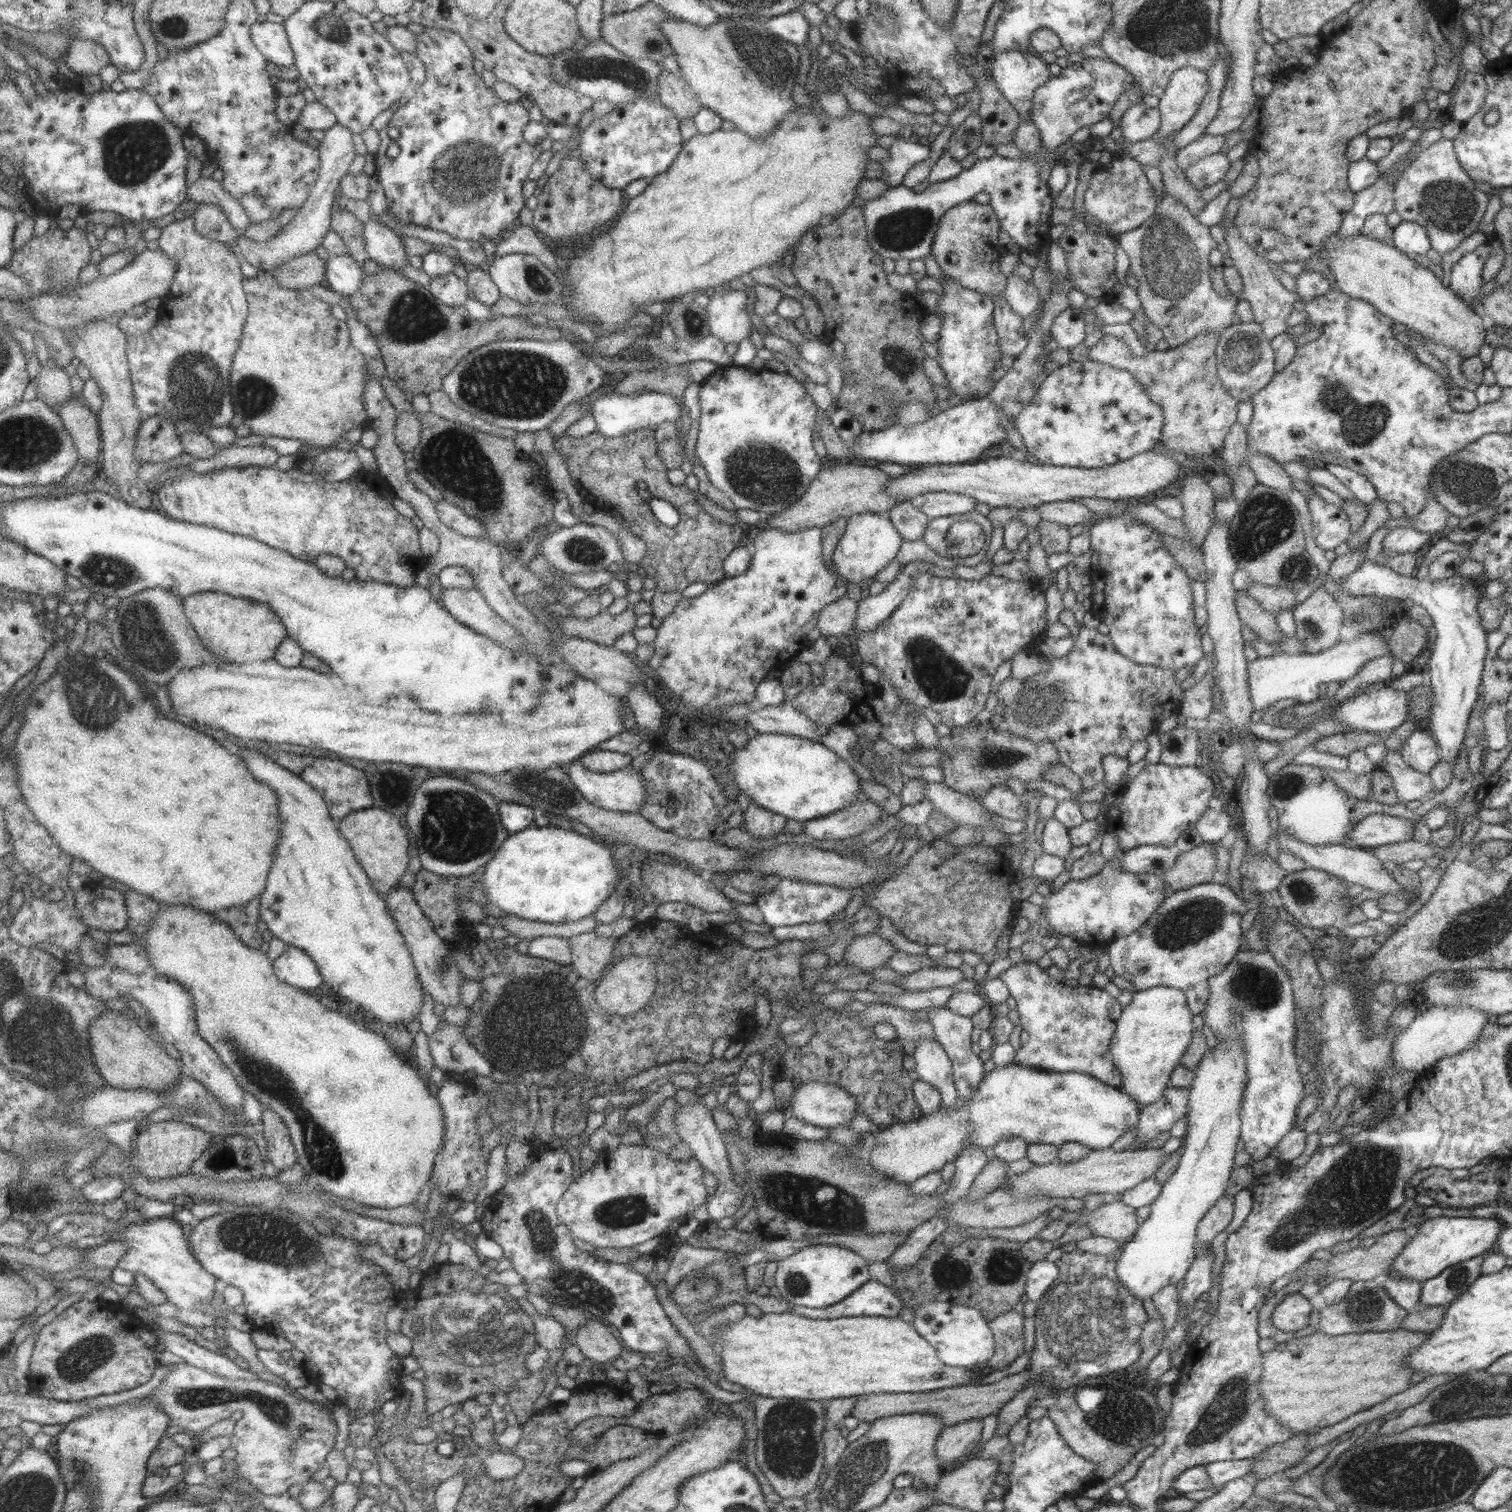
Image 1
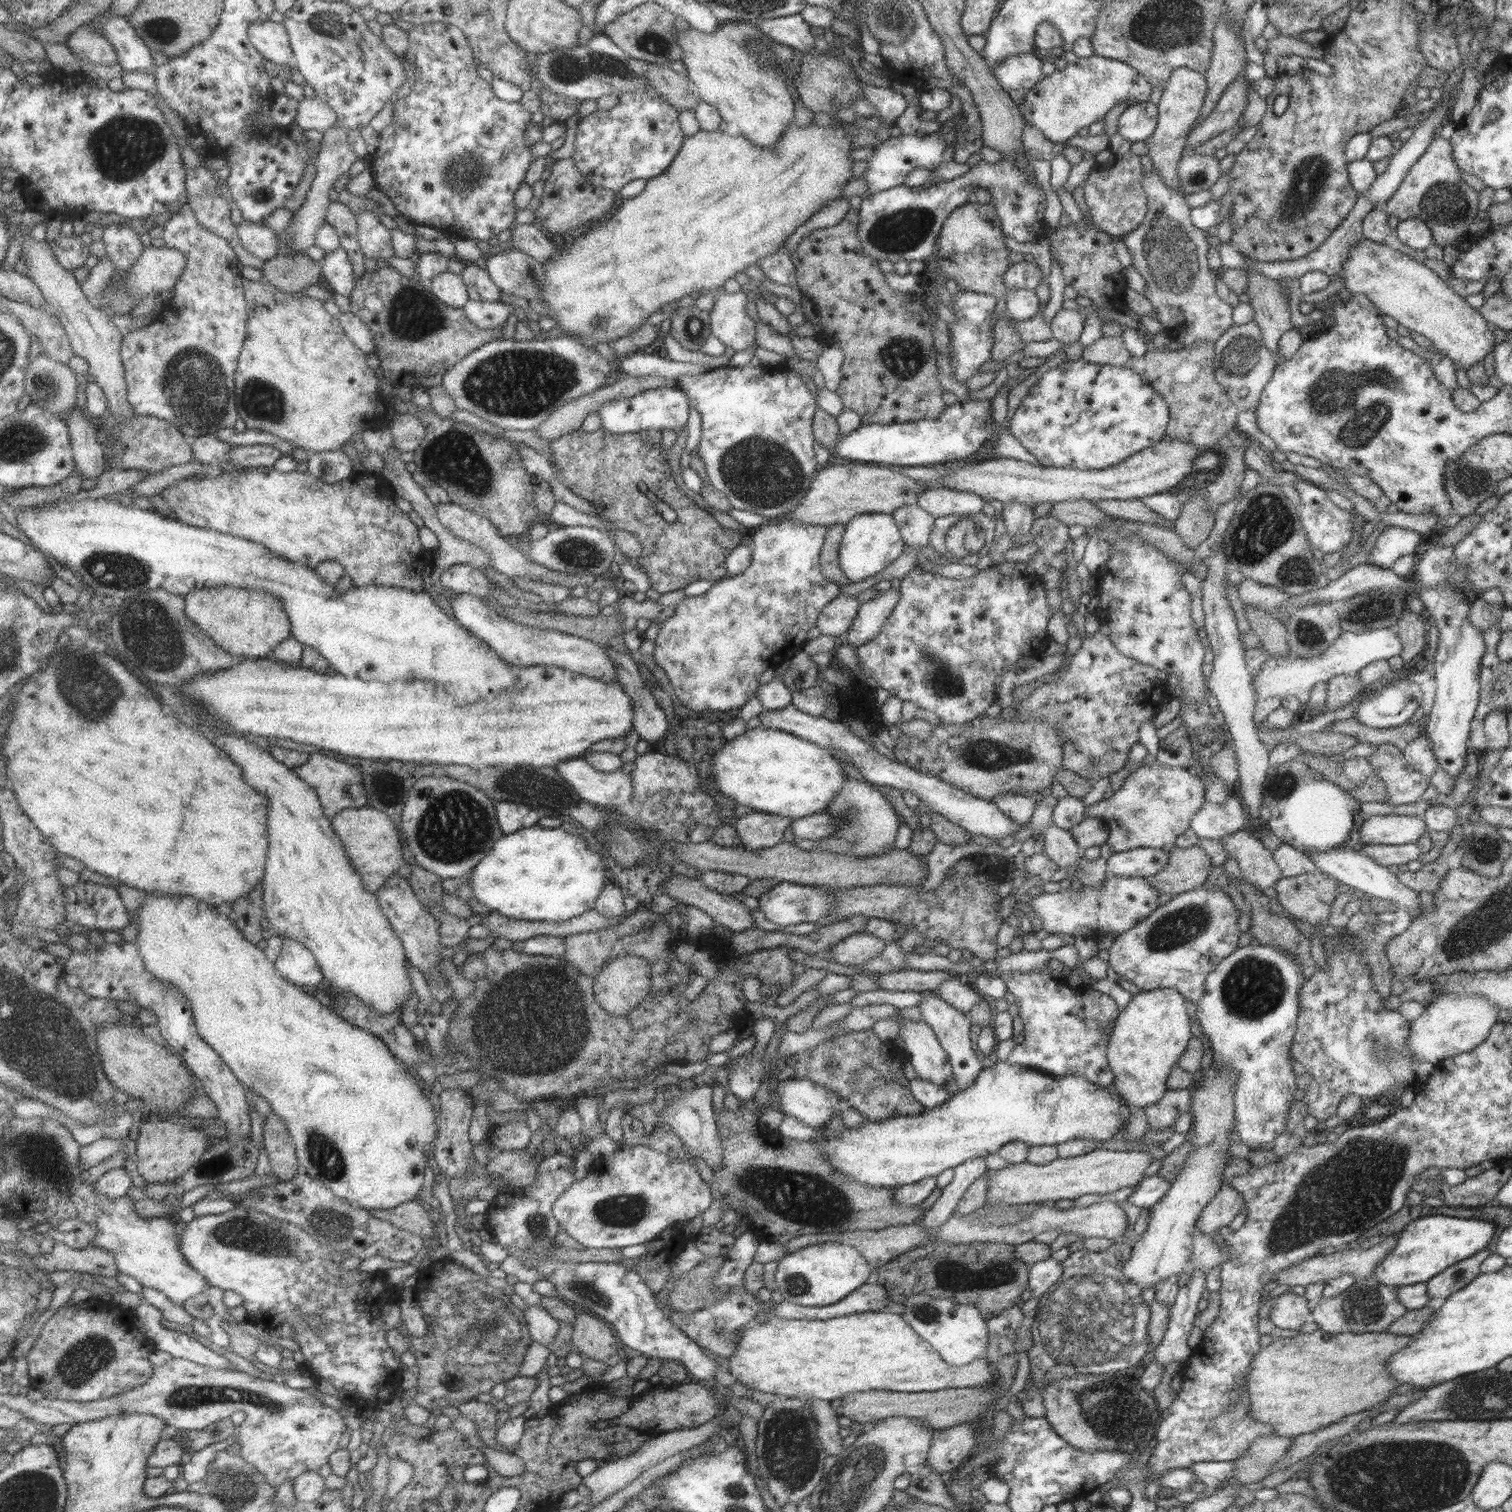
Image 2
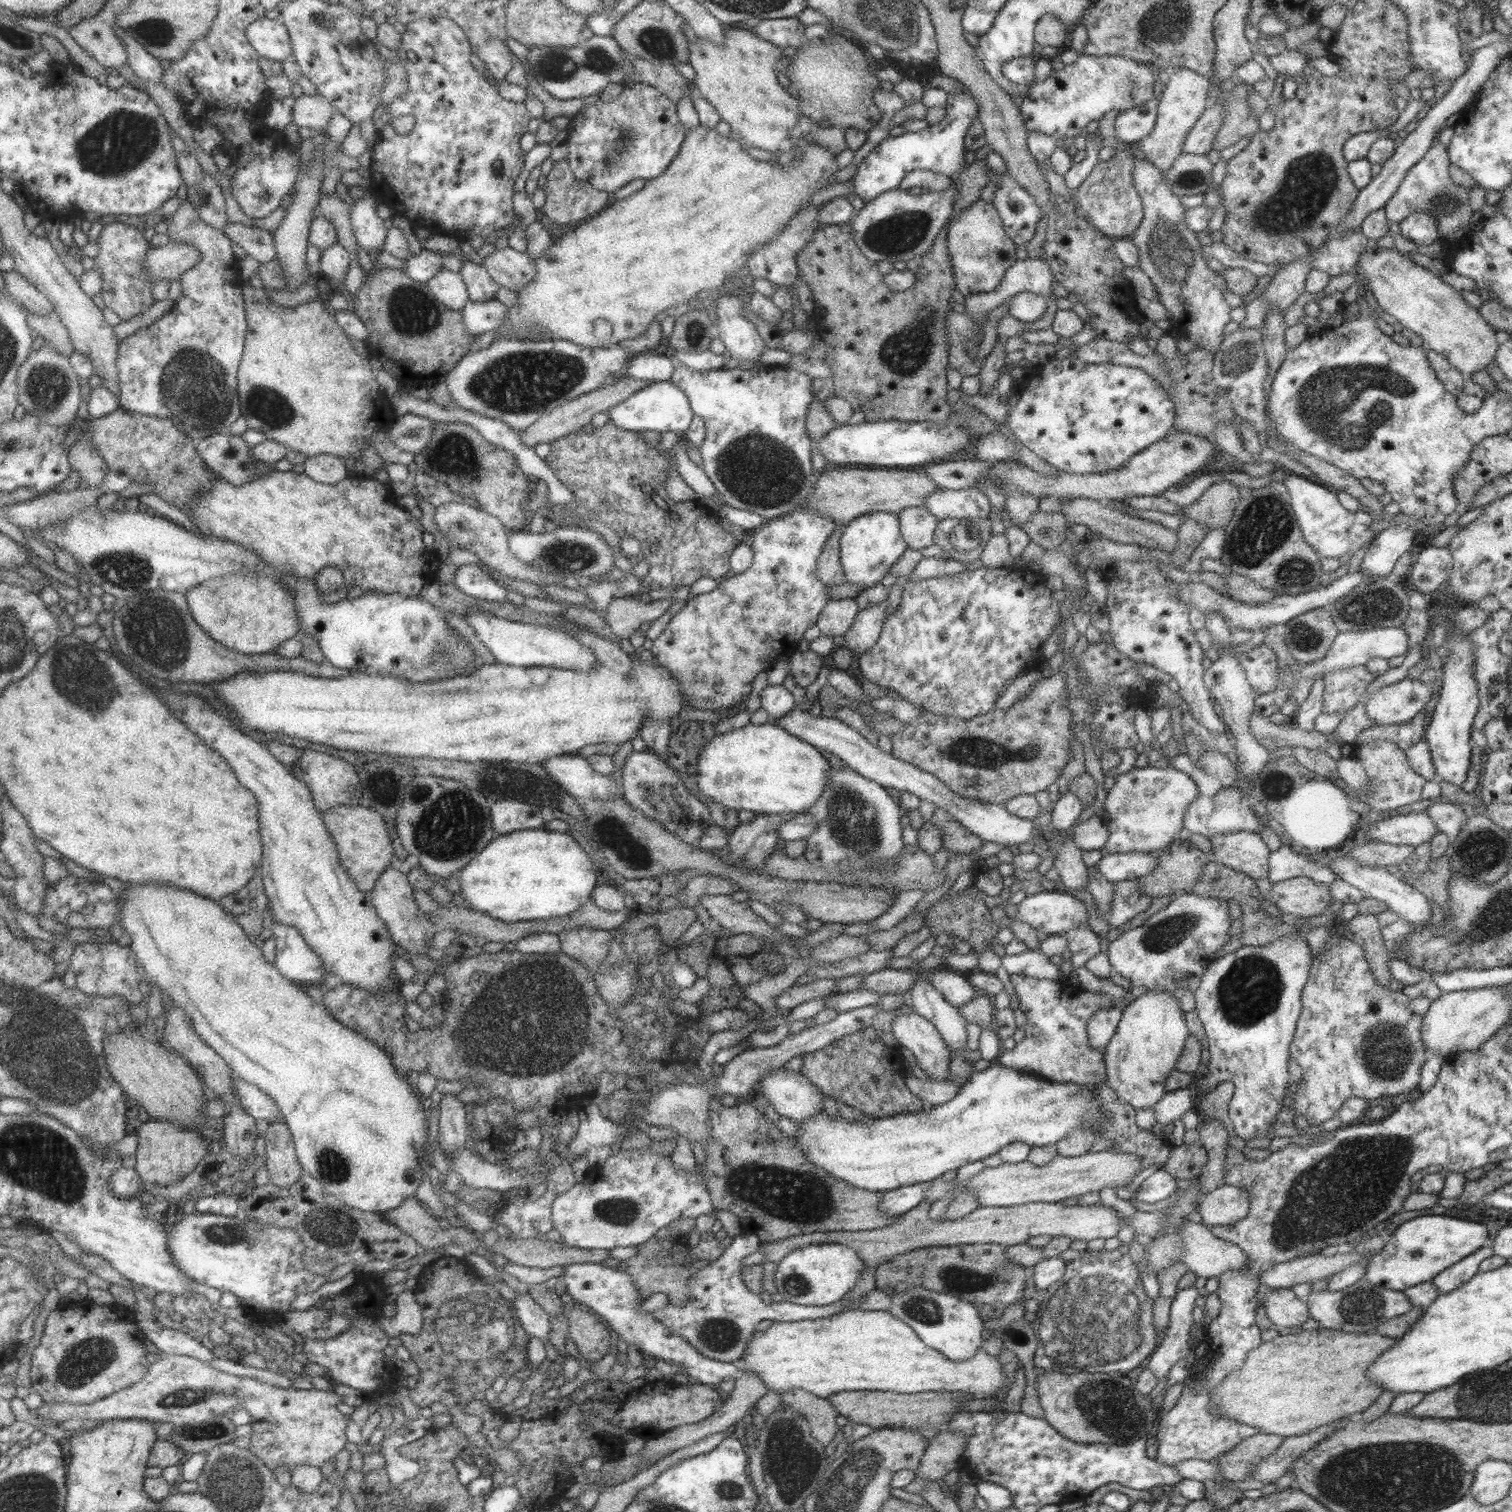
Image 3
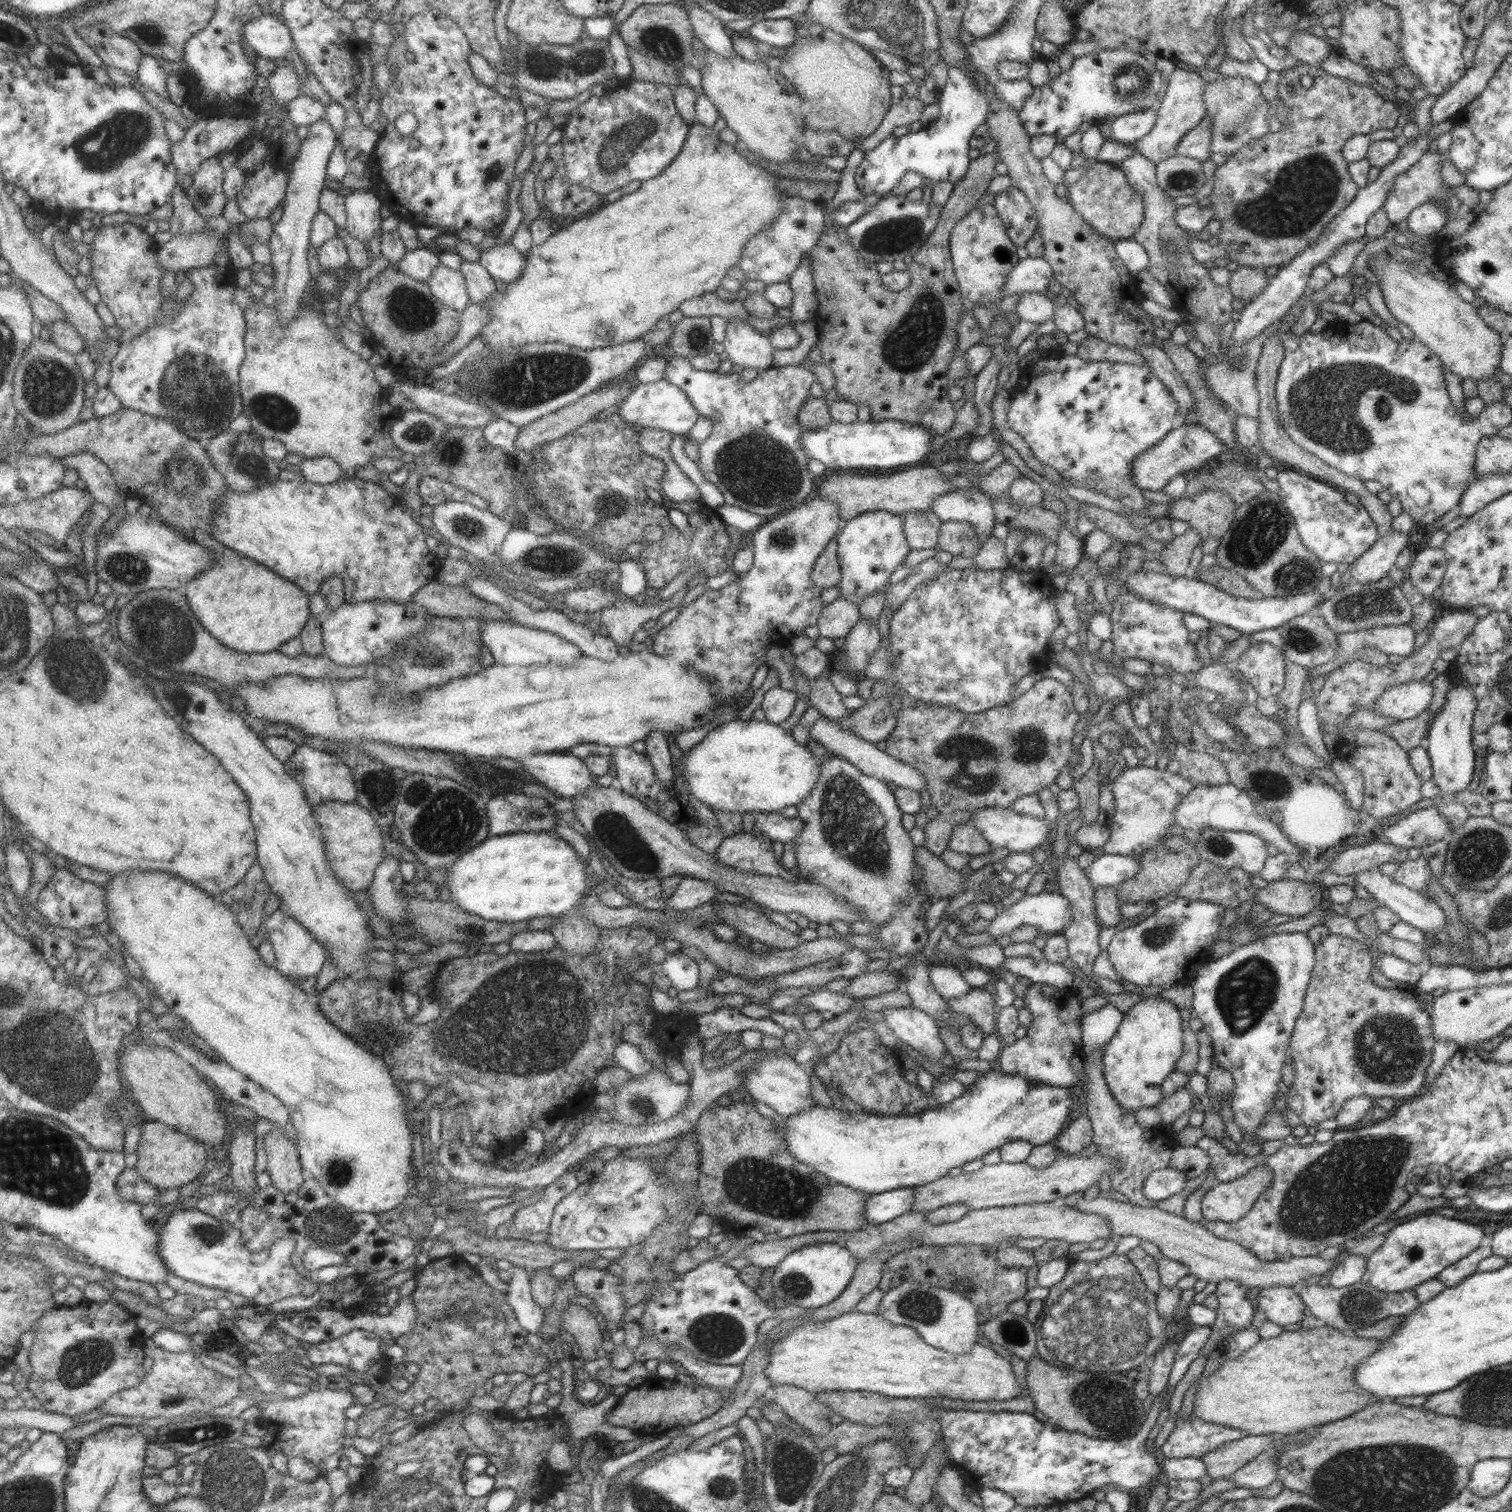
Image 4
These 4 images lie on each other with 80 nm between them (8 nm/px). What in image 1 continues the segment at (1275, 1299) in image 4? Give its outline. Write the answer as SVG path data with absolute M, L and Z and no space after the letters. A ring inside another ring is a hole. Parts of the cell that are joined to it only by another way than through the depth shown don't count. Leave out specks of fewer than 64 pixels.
M1289 1293L1272 1310L1270 1320L1276 1330L1294 1333L1307 1326L1311 1306L1300 1293Z

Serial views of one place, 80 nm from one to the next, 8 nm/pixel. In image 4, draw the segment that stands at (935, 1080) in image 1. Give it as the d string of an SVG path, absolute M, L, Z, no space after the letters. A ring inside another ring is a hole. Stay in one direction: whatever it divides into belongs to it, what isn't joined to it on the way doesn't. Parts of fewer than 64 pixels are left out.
M911 1007L891 1008L883 1012L883 1022L895 1033L901 1044L911 1046L927 1060L941 1064L945 1046L939 1039L939 1026L936 1020Z

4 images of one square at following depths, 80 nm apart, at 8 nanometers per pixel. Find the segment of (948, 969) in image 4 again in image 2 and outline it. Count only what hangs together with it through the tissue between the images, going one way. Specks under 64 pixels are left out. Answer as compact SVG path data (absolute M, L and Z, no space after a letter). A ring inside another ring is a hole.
M955 975L938 984L936 991L939 992L941 1000L963 1014L971 1010L975 1004L979 1003L979 999L983 998L974 990L969 980L955 977Z

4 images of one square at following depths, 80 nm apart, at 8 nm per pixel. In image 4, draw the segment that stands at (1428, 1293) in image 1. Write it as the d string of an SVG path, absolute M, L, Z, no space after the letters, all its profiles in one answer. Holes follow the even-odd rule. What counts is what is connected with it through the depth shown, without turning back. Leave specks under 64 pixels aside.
M1484 1236L1478 1247L1469 1252L1467 1256L1460 1258L1457 1262L1445 1267L1436 1277L1447 1287L1453 1288L1459 1284L1464 1278L1476 1271L1478 1262L1492 1254L1491 1238Z

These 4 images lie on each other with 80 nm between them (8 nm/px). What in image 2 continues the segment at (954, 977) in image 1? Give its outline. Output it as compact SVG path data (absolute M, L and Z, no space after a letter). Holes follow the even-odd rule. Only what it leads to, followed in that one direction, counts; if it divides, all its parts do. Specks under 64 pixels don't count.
M905 968L897 972L881 973L879 977L875 976L879 990L912 991L923 993L923 991L935 992L938 984L941 984L946 978L952 978L953 973L942 970L913 970Z

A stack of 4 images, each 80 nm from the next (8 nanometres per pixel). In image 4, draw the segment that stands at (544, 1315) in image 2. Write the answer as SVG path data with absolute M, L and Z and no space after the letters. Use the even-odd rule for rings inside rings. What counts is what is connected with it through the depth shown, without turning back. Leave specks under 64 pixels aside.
M515 1266L507 1284L506 1303L513 1311L518 1325L528 1334L538 1335L544 1319L544 1310L532 1299L529 1271Z

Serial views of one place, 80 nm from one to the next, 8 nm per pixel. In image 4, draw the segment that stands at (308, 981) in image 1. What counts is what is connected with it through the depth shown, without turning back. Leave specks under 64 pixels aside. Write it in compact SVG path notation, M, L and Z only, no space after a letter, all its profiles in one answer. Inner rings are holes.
M278 908L270 916L265 916L264 927L269 935L268 939L273 942L276 950L277 962L275 967L286 977L298 982L321 974L321 970L323 970L323 966L325 966L329 956L328 948L324 944L319 943L299 921L285 915L285 911Z

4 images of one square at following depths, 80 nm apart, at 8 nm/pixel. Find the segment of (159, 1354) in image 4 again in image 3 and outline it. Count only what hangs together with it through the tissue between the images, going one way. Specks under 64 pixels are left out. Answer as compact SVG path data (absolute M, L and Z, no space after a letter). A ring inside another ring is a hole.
M150 1342L147 1352L161 1354L161 1358L152 1364L145 1379L133 1387L87 1406L44 1402L34 1413L57 1423L75 1418L83 1419L84 1423L116 1419L151 1419L160 1423L172 1423L174 1427L185 1427L201 1425L232 1410L245 1409L249 1412L252 1430L247 1448L255 1452L274 1472L277 1468L285 1466L290 1474L293 1474L298 1466L321 1468L347 1444L345 1432L350 1418L339 1412L337 1404L342 1403L341 1396L335 1394L334 1390L323 1392L315 1389L279 1388L255 1378L221 1372L199 1358L179 1354L165 1355L157 1345Z

